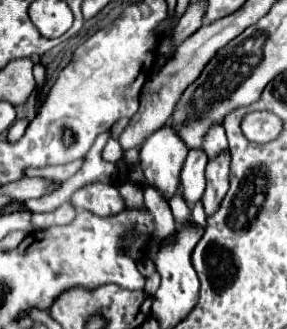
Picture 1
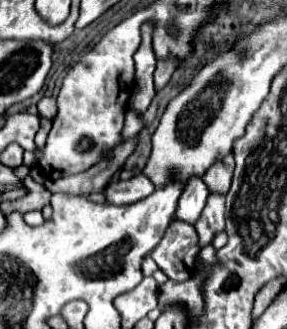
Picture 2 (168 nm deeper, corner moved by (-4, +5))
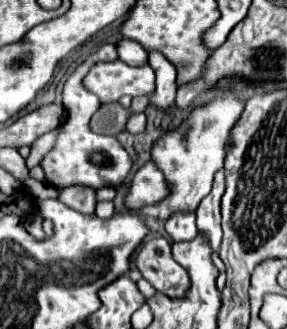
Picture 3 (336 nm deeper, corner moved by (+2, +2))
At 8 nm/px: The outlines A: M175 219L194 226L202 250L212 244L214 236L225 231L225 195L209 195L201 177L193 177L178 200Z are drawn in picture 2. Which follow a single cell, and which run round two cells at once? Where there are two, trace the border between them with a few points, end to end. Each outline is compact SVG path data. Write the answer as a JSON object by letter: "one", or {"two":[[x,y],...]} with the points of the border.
{"A":{"two":[[209,195],[198,219],[192,224]]}}

